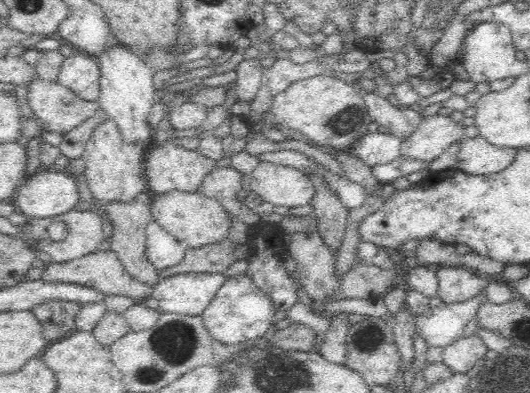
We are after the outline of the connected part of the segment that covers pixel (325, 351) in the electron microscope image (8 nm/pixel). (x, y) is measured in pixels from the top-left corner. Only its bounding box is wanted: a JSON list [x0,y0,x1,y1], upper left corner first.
[320,312,351,365]

